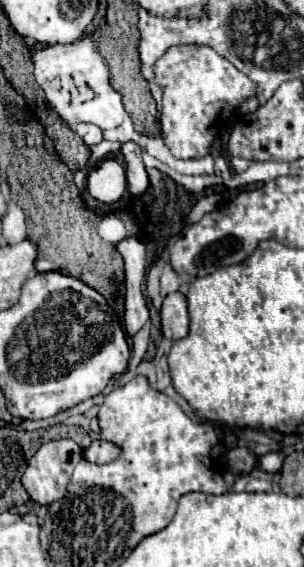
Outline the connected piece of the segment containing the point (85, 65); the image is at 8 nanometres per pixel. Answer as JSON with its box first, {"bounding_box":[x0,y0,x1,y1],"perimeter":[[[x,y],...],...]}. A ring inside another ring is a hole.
{"bounding_box":[38,27,126,129],"perimeter":[[[96,27],[96,31],[92,33],[86,33],[72,45],[44,47],[42,69],[46,71],[46,77],[38,81],[38,85],[44,89],[50,107],[64,121],[76,121],[76,123],[88,121],[88,123],[96,123],[100,129],[116,129],[124,121],[126,111],[122,105],[122,95],[118,95],[118,91],[114,91],[114,87],[110,85],[110,73],[108,73],[106,61],[104,57],[100,57],[98,39],[96,39],[98,31],[100,27]],[[72,51],[76,55],[70,55]],[[52,73],[54,75],[58,73],[58,77],[52,77]]]}

